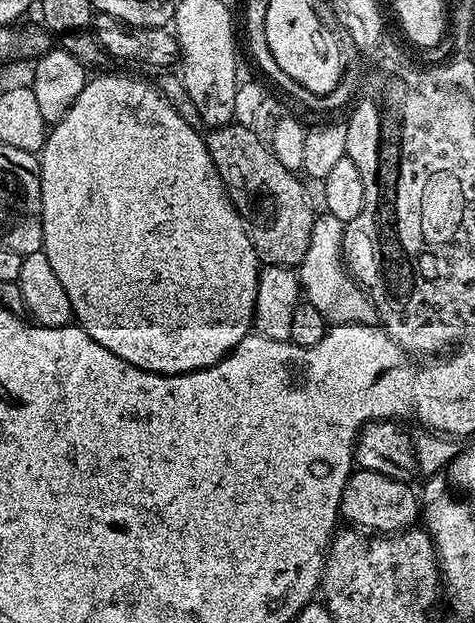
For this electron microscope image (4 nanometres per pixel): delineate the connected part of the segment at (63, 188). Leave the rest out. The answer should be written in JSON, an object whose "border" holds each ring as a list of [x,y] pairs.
{"border":[[[100,73],[95,76],[97,79],[92,77],[87,80],[77,100],[70,106],[69,112],[47,132],[44,140],[44,149],[39,152],[40,184],[42,185],[42,233],[44,234],[42,250],[46,253],[46,257],[50,257],[50,266],[53,267],[54,274],[58,276],[58,281],[62,281],[62,289],[66,289],[66,297],[70,297],[70,305],[72,306],[75,322],[90,337],[94,337],[94,341],[98,341],[98,345],[103,345],[105,349],[110,349],[110,353],[114,353],[114,357],[122,357],[122,361],[126,361],[138,369],[146,369],[150,373],[158,373],[159,375],[181,375],[187,371],[206,369],[210,365],[225,359],[238,345],[238,341],[242,341],[253,330],[252,314],[256,304],[256,290],[258,289],[258,277],[260,276],[262,264],[256,258],[254,245],[251,244],[251,237],[248,236],[248,224],[236,212],[224,188],[222,177],[219,176],[218,170],[215,169],[214,163],[211,161],[210,153],[205,143],[205,136],[197,128],[191,127],[186,121],[182,121],[178,113],[170,106],[170,102],[166,101],[166,97],[159,91],[155,82],[150,81],[150,83],[147,83],[146,80],[135,79],[132,75],[108,74]]]}

